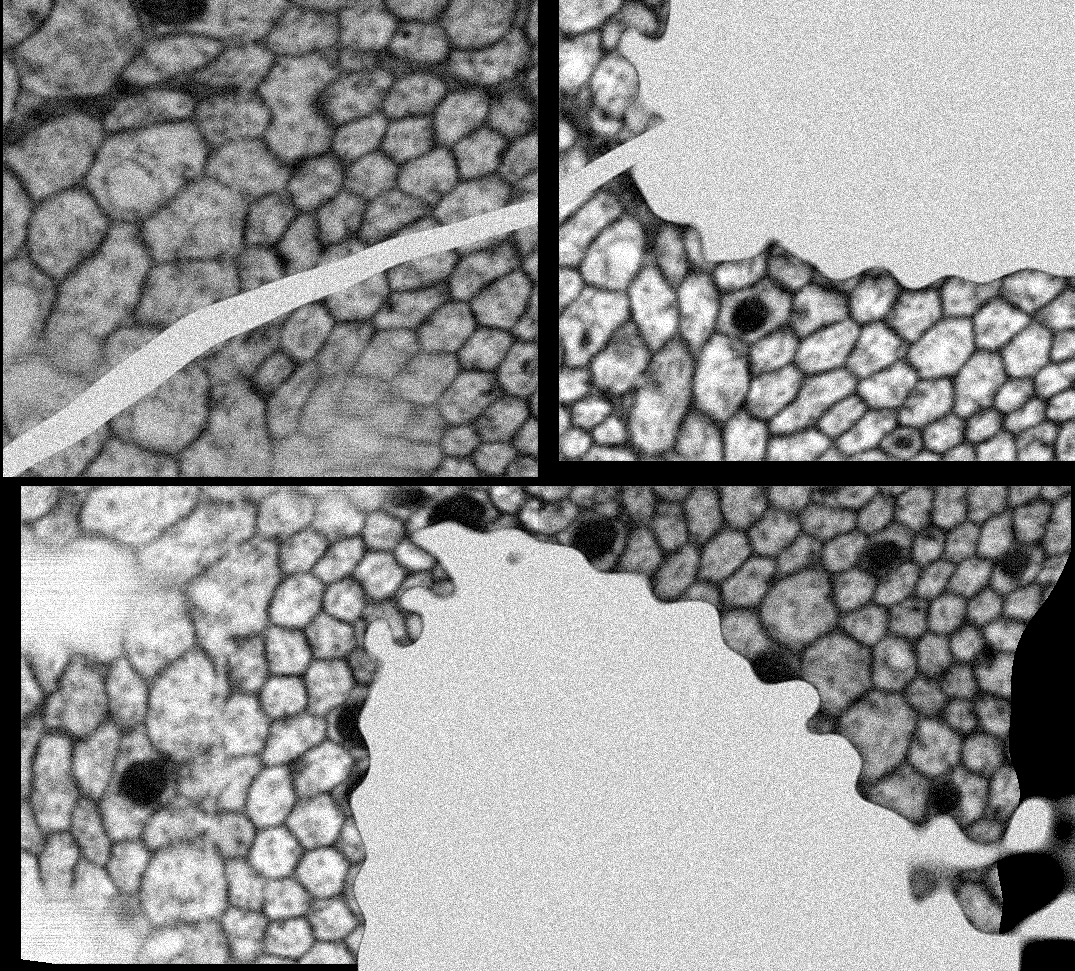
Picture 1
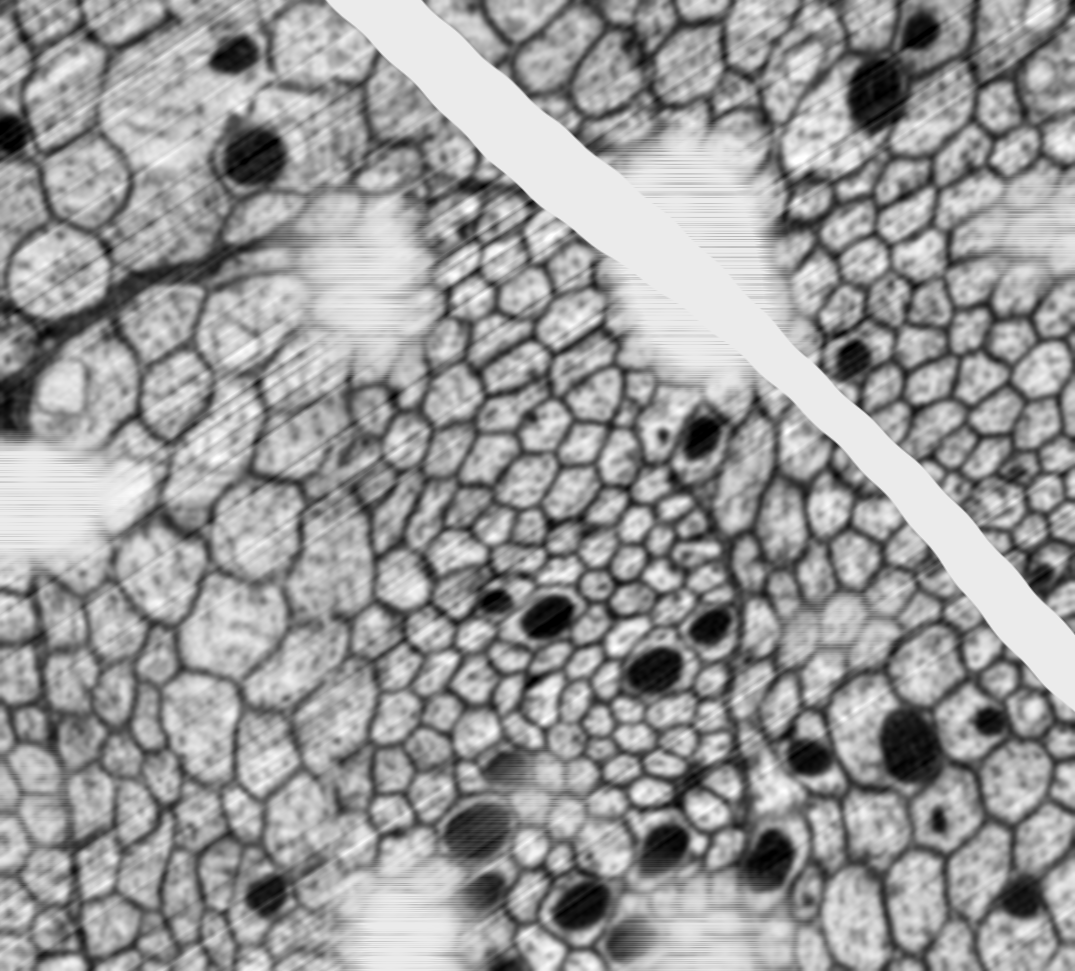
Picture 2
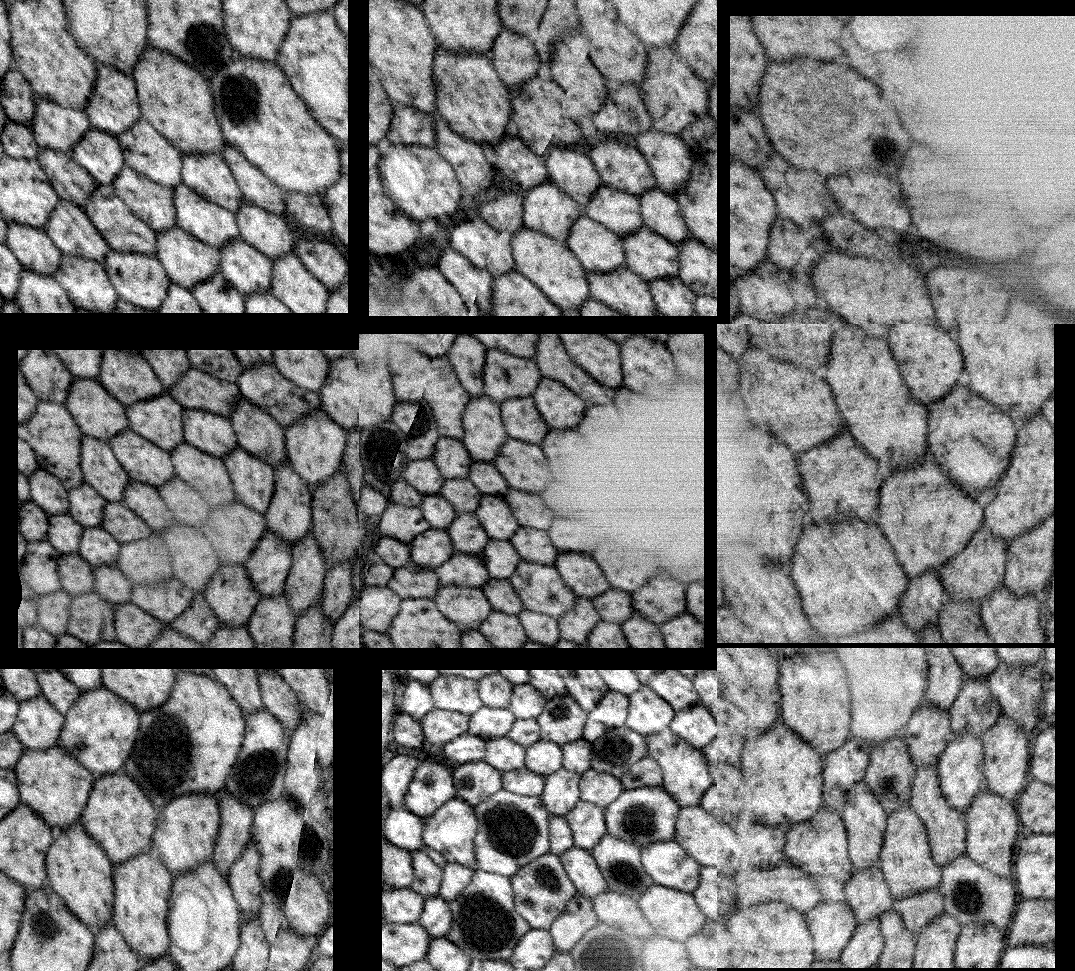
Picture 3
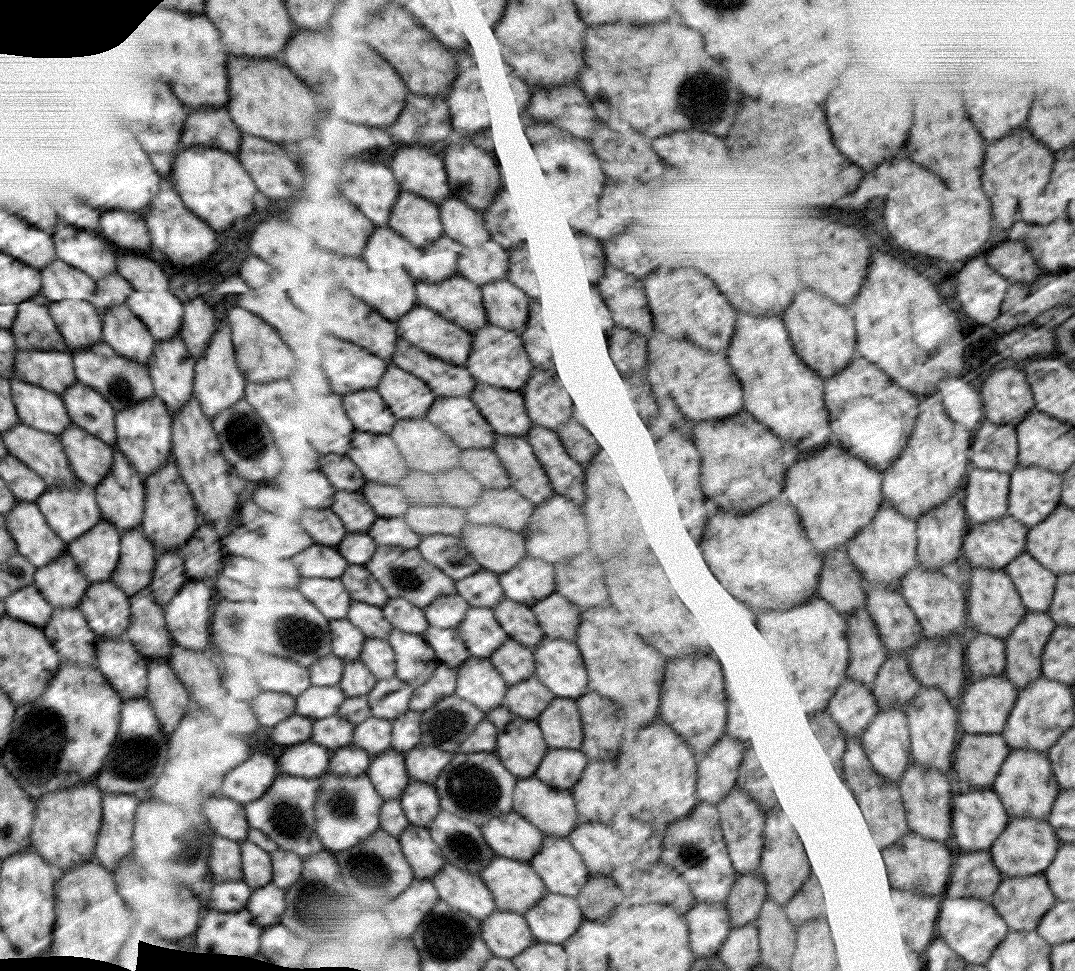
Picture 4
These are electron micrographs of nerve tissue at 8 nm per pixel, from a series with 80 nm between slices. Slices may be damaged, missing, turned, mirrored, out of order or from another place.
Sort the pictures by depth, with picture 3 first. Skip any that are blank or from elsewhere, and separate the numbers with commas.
3, 4, 2, 1

